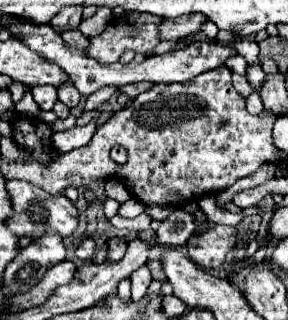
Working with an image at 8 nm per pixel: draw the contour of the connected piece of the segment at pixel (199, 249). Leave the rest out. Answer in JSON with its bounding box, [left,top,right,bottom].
[187,207,237,269]

